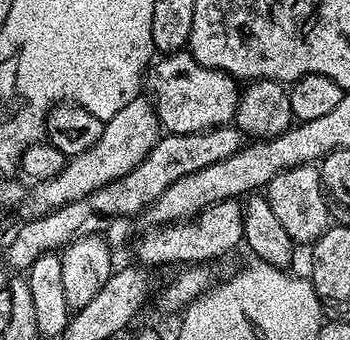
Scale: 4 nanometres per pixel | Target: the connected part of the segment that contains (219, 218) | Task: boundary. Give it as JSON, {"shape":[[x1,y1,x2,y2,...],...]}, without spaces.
{"shape":[[225,199,205,207,198,215,191,219,184,219,180,223,159,226,150,229,146,236,138,243,137,262,142,265,150,263,182,263,178,265,202,265,205,259,218,259,226,255,237,243,243,242,242,216,244,207,238,199]]}

